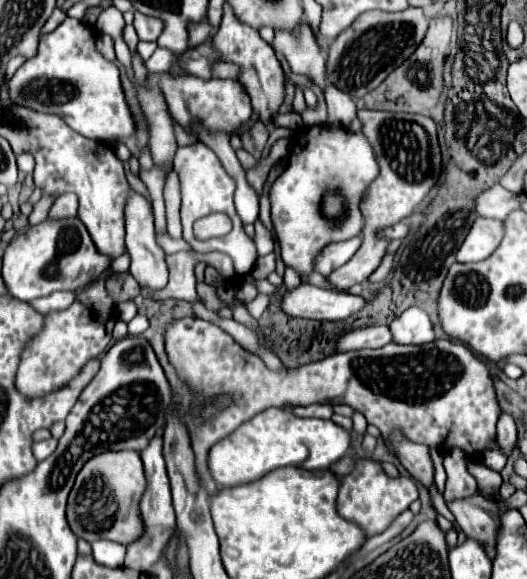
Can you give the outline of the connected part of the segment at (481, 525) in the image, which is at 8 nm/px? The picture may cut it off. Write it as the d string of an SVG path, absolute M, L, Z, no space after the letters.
M478 493L462 499L452 499L446 505L456 517L460 529L468 537L482 537L490 557L494 557L494 531L498 531L498 519L494 519L494 511L498 511L498 505L492 505Z

